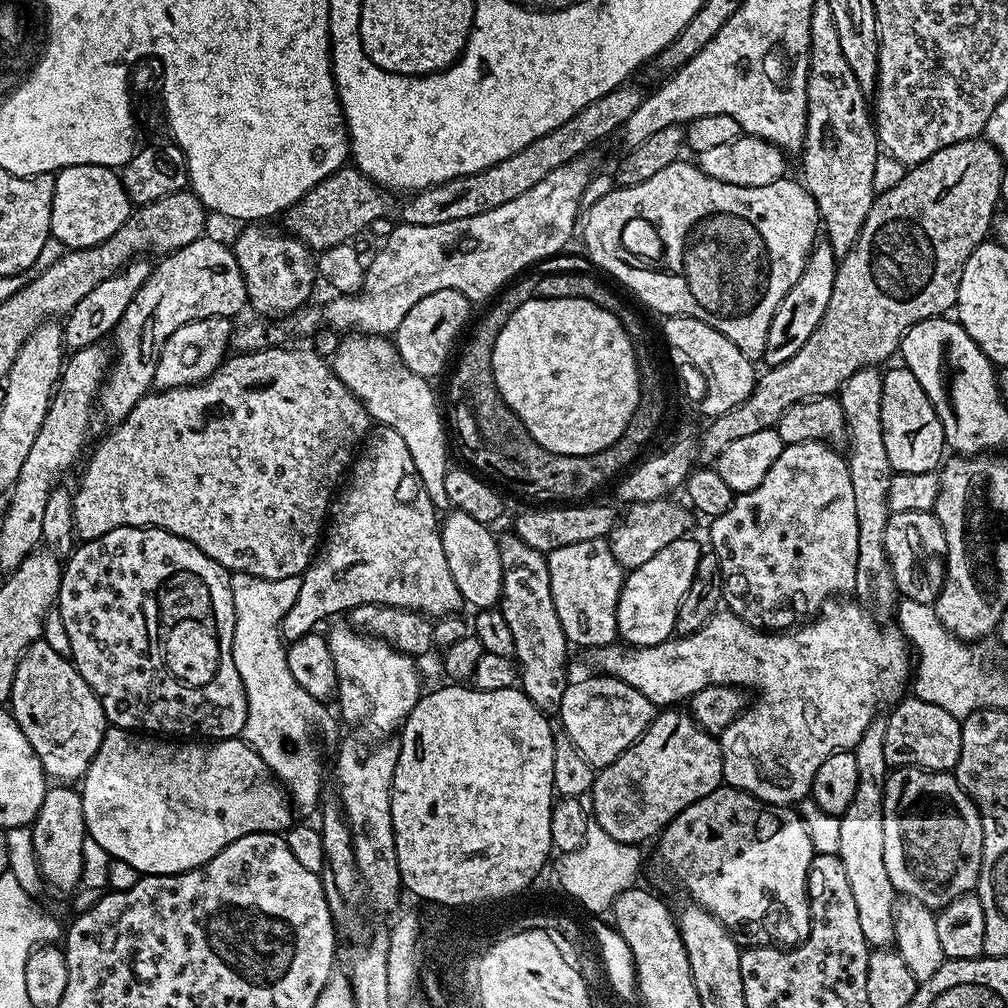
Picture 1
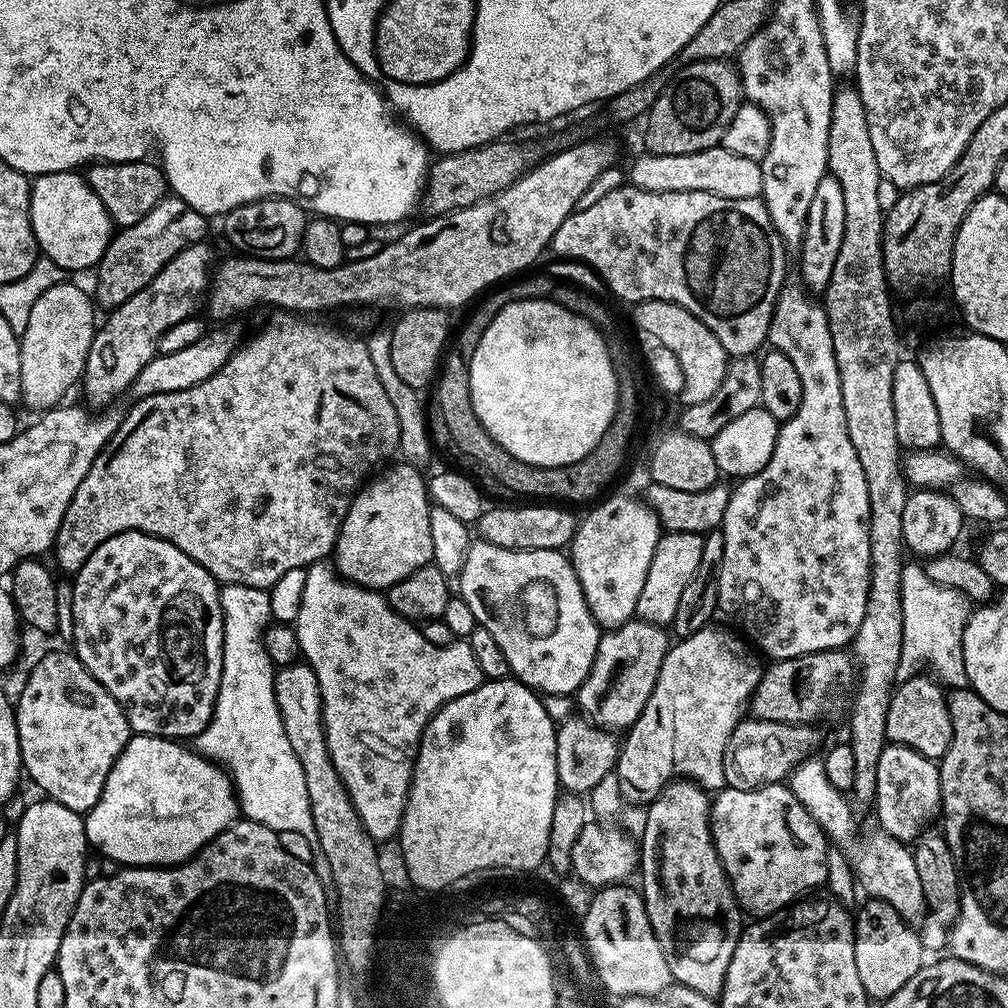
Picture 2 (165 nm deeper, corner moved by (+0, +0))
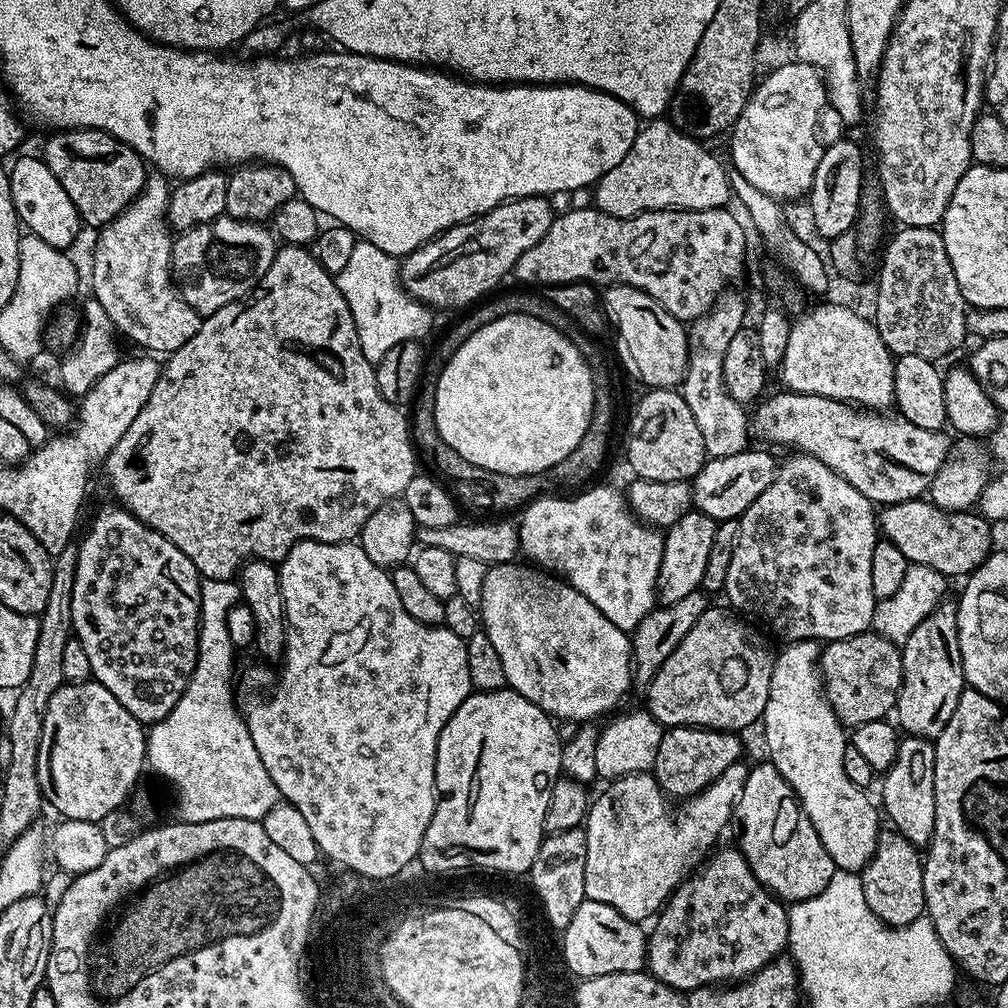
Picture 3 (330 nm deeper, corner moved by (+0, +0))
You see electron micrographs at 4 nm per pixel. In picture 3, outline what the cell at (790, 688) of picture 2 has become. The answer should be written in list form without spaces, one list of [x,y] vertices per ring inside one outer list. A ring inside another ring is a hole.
[[[873,630],[859,632],[845,640],[830,640],[823,645],[820,654],[820,678],[824,681],[824,697],[830,702],[841,724],[854,730],[866,722],[885,719],[895,709],[896,699],[904,684],[901,651],[899,643],[888,640],[882,633]]]

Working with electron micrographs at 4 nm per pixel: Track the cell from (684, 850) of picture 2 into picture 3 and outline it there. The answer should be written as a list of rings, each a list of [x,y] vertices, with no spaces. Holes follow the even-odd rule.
[[[669,727],[660,740],[654,765],[654,775],[660,789],[669,797],[696,796],[702,789],[711,786],[726,766],[741,763],[740,738],[737,733],[719,732],[713,728]]]

